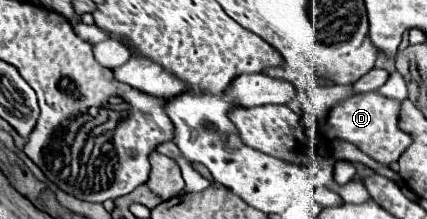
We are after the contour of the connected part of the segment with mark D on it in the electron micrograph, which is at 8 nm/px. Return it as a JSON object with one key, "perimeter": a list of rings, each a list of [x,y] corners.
{"perimeter":[[[367,92],[367,94],[357,94],[353,98],[347,98],[339,104],[335,104],[329,110],[329,118],[326,119],[325,125],[315,120],[314,116],[309,115],[305,115],[301,119],[301,124],[312,142],[314,142],[314,131],[322,130],[323,137],[347,140],[347,142],[355,144],[361,152],[371,156],[375,162],[379,162],[383,166],[391,166],[393,162],[399,160],[401,152],[411,144],[411,138],[407,134],[403,134],[397,126],[399,110],[401,110],[399,102],[393,102],[377,92]]]}

